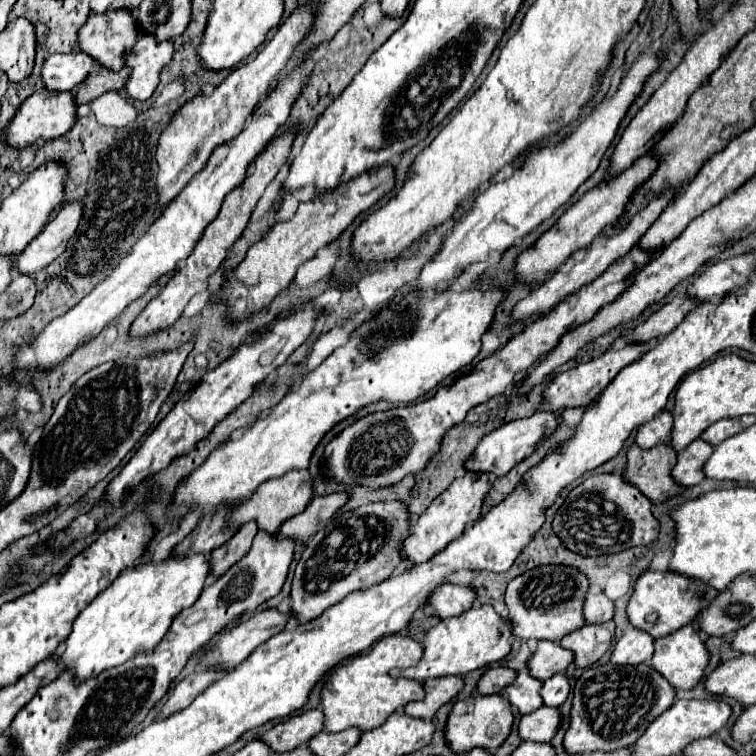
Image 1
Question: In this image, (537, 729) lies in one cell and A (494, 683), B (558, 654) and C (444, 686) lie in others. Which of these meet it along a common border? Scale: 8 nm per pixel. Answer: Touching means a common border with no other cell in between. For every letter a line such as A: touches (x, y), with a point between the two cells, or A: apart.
A: apart
B: apart
C: apart

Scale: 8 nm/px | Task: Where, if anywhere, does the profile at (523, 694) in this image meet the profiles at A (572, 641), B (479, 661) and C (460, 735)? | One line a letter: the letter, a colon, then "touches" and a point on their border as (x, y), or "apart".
A: apart
B: apart
C: touches (508, 700)

